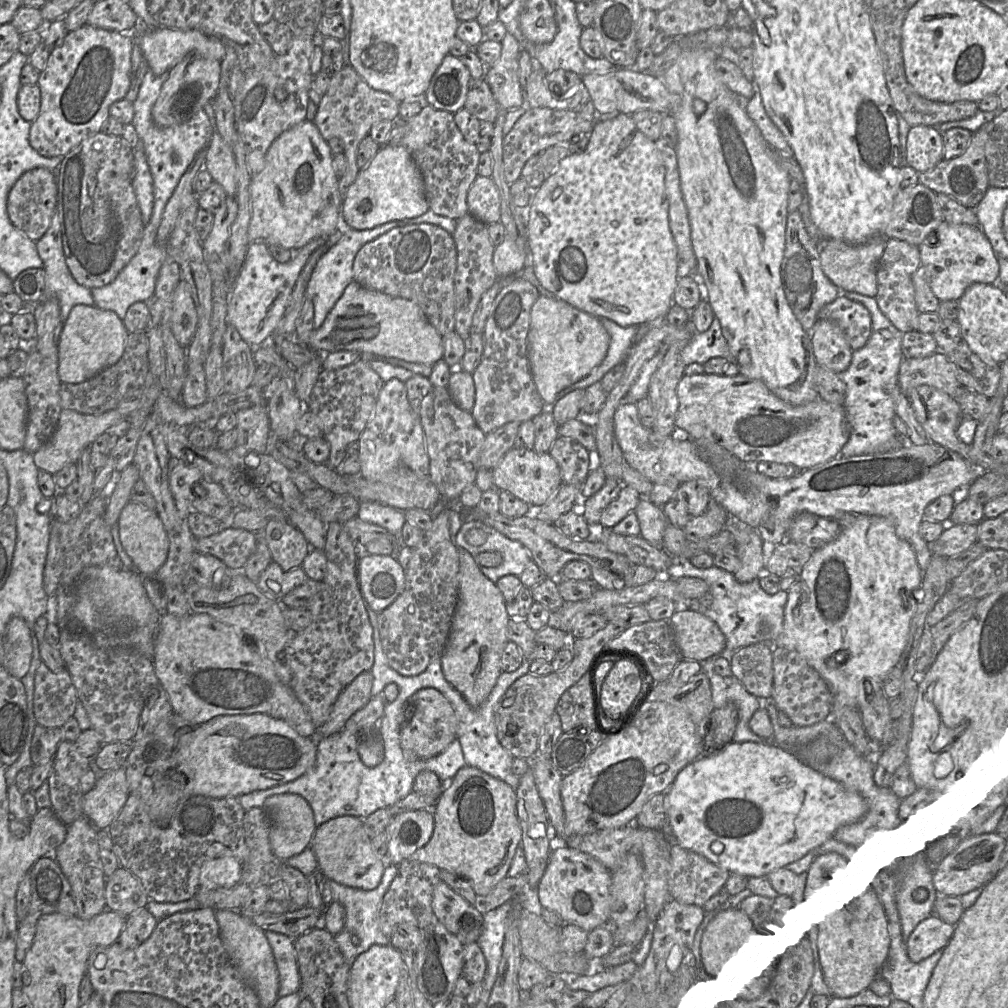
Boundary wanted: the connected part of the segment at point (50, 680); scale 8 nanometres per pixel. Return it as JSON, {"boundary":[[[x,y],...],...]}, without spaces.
{"boundary":[[[41,662],[34,680],[33,713],[36,723],[48,728],[61,728],[73,717],[79,701],[68,670],[55,673]]]}

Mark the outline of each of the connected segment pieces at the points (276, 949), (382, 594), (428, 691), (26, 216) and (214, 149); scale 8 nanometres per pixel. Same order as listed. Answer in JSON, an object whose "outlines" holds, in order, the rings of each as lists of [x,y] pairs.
{"outlines":[[[[266,931],[265,934],[279,973],[278,996],[285,997],[299,992],[301,978],[294,939],[273,931]]],[[[361,554],[357,577],[364,601],[377,613],[392,604],[405,587],[405,570],[390,555]]],[[[423,688],[411,695],[401,709],[400,745],[408,761],[424,760],[442,753],[457,739],[458,719],[451,702],[435,688]]],[[[44,167],[25,172],[8,194],[7,211],[12,224],[33,241],[39,240],[48,230],[57,212],[58,186],[55,172]]],[[[214,132],[205,150],[204,167],[211,174],[213,181],[219,183],[227,196],[236,197],[237,169],[234,154],[230,145]]]]}

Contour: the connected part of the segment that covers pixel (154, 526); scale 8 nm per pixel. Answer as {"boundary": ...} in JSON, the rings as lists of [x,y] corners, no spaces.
{"boundary":[[[130,501],[122,509],[117,526],[121,545],[131,558],[135,570],[142,576],[154,576],[165,563],[169,552],[169,540],[157,512]]]}

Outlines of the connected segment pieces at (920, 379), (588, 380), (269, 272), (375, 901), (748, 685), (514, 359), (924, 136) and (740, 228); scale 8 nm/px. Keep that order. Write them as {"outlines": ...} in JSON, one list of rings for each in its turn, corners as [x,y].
{"outlines":[[[[938,351],[923,358],[904,358],[899,369],[898,384],[905,396],[909,389],[928,385],[954,399],[957,399],[963,387],[956,377],[954,365]]],[[[598,318],[601,320],[610,337],[609,348],[604,360],[587,376],[560,391],[557,399],[573,390],[586,389],[595,382],[599,382],[610,369],[625,361],[629,350],[634,345],[634,337],[638,326],[621,327],[607,318]]],[[[327,238],[311,240],[298,249],[296,255],[286,263],[276,261],[262,242],[252,242],[248,245],[242,269],[228,293],[226,315],[226,323],[233,325],[247,344],[255,347],[272,339],[302,268],[308,258],[320,246],[325,245],[326,240]]],[[[386,864],[382,879],[378,887],[373,890],[362,890],[344,886],[324,877],[324,882],[332,889],[333,902],[342,904],[346,911],[344,927],[340,933],[334,936],[334,940],[349,966],[354,963],[360,954],[367,951],[371,946],[391,945],[390,938],[385,936],[379,927],[379,909],[385,893],[396,877],[397,871],[398,866]]],[[[755,643],[736,651],[729,659],[734,677],[750,694],[771,700],[773,695],[773,647]]],[[[522,276],[503,285],[497,294],[483,331],[483,353],[473,372],[475,403],[471,410],[477,426],[488,434],[512,422],[525,422],[546,406],[532,379],[526,353],[530,311],[539,297],[537,288]]],[[[916,125],[910,128],[906,144],[907,164],[925,172],[944,159],[942,132],[936,127]]],[[[707,49],[684,50],[662,77],[667,89],[672,94],[677,94],[680,97],[680,105],[672,117],[674,118],[678,133],[675,152],[680,175],[680,187],[688,212],[692,248],[697,260],[695,275],[703,287],[702,299],[705,298],[708,301],[714,316],[720,322],[722,335],[729,346],[731,354],[730,362],[733,362],[737,366],[739,372],[737,375],[743,375],[763,382],[774,395],[787,403],[803,405],[820,397],[814,384],[818,364],[812,351],[810,335],[804,331],[789,306],[781,277],[781,264],[785,250],[785,233],[788,217],[788,193],[791,179],[788,173],[778,163],[778,153],[774,150],[775,148],[765,140],[759,128],[746,113],[744,105],[749,100],[741,98],[728,89],[717,76],[715,71],[715,61],[717,58],[718,55],[716,53]]]]}

